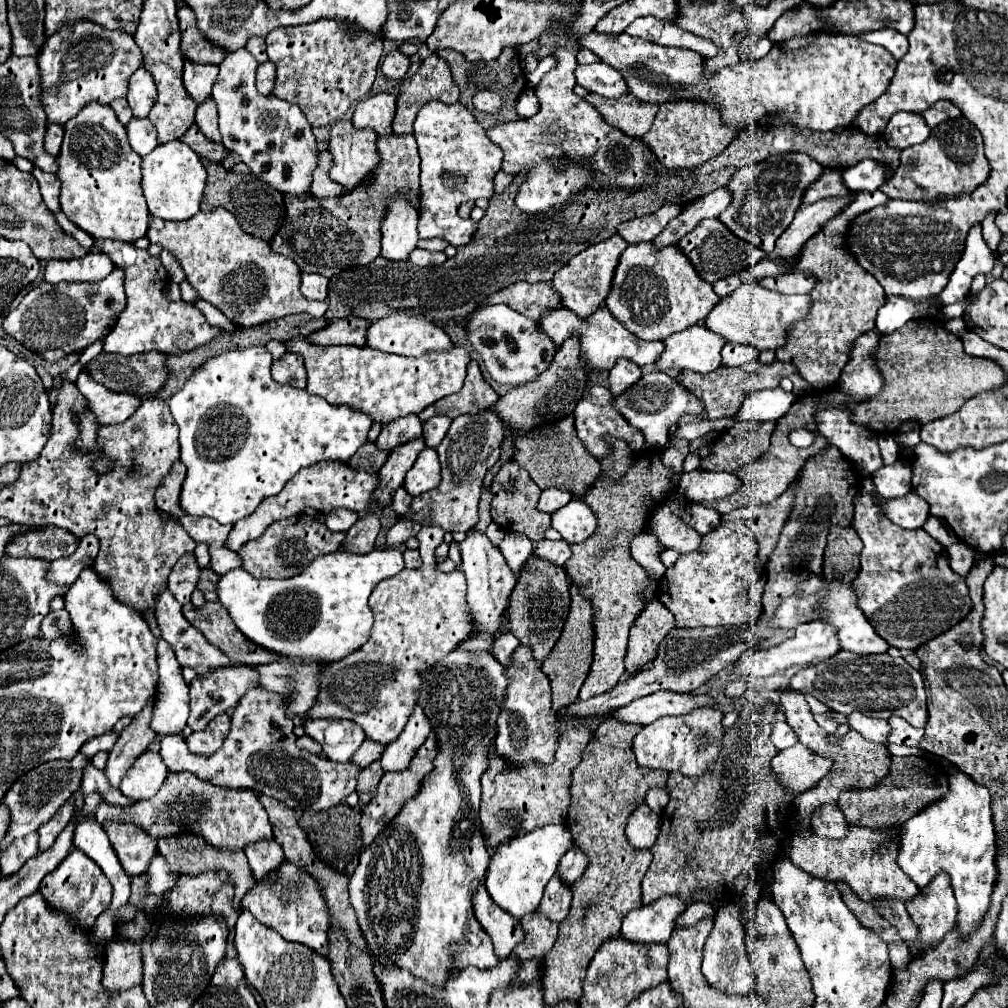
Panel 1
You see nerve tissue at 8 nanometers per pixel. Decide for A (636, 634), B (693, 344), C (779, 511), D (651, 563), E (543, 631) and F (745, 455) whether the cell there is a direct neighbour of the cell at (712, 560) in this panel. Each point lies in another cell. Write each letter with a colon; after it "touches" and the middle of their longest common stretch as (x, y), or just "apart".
A: touches (667, 609)
B: apart
C: touches (752, 534)
D: touches (663, 575)
E: apart
F: apart

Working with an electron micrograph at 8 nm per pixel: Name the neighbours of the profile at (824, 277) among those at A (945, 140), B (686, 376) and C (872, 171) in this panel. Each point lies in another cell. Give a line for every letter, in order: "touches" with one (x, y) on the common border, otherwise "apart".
A: touches (884, 193)
B: touches (796, 372)
C: touches (868, 191)

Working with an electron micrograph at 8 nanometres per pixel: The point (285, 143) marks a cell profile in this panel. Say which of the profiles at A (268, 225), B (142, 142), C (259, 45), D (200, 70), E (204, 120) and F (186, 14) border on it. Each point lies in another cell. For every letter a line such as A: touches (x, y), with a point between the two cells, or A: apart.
A: touches (266, 183)
B: apart
C: touches (252, 55)
D: touches (215, 79)
E: touches (217, 115)
F: touches (224, 57)

